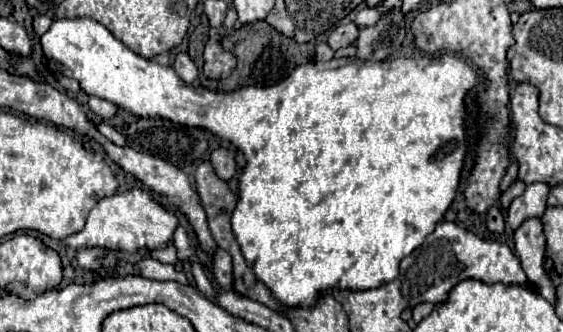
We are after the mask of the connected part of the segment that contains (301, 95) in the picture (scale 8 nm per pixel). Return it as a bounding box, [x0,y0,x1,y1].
[41,17,477,307]

